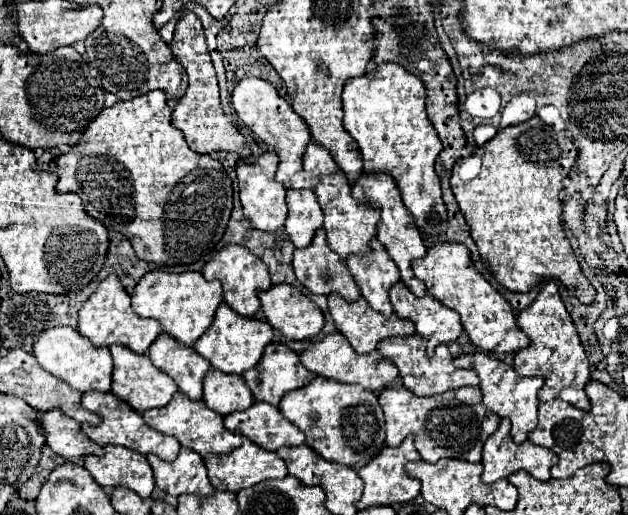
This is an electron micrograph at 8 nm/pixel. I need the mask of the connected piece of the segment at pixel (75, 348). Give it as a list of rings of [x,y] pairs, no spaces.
[[[52,326],[44,330],[34,344],[34,356],[40,360],[40,366],[60,380],[68,382],[78,392],[100,390],[108,392],[112,382],[112,356],[108,348],[96,348],[88,338],[80,336],[78,330],[70,326]]]

